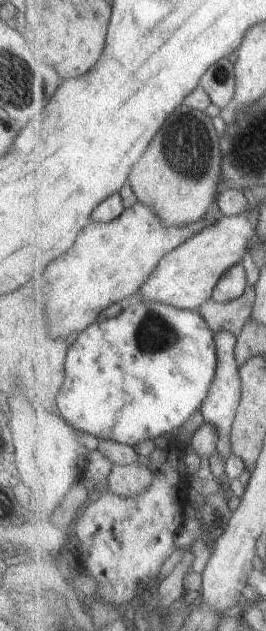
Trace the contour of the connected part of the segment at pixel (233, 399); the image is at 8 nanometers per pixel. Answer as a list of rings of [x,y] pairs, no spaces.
[[[222,330],[217,332],[217,342],[219,347],[219,364],[217,379],[213,383],[213,389],[210,390],[209,397],[206,398],[205,405],[202,407],[205,421],[214,422],[220,426],[221,440],[217,449],[219,455],[228,461],[235,453],[233,442],[233,431],[239,411],[245,388],[243,387],[243,377],[241,374],[241,361],[237,356],[237,347],[239,346],[239,335],[232,330]]]

